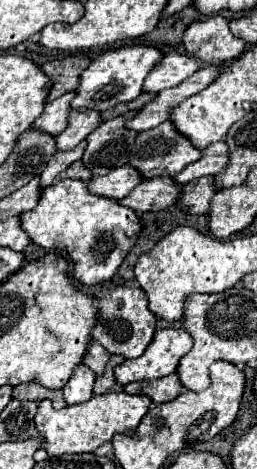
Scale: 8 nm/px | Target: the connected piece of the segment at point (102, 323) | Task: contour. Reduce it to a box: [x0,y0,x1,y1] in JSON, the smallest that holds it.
[92,286,156,358]

